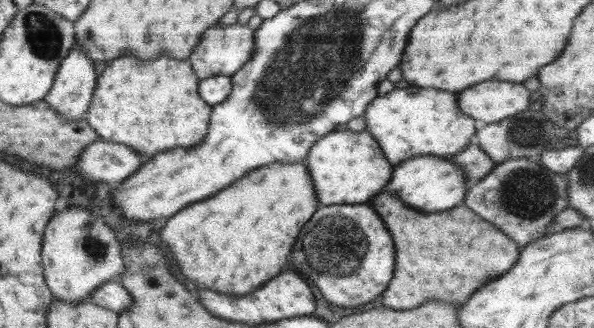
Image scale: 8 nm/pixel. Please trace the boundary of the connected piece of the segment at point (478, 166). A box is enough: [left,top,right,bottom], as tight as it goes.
[450,143,495,189]

